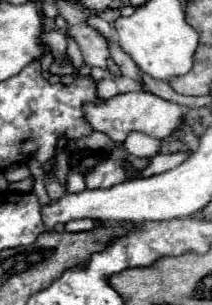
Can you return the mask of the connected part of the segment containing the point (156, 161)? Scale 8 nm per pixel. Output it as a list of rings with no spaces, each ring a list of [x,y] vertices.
[[[177,150],[177,152],[169,152],[169,154],[155,154],[153,158],[149,158],[147,166],[145,168],[135,168],[131,162],[123,162],[123,168],[127,172],[127,180],[133,180],[133,178],[149,178],[149,176],[155,176],[155,174],[163,174],[175,166],[179,166],[181,162],[185,162],[187,158],[191,156],[191,152],[187,150]]]

